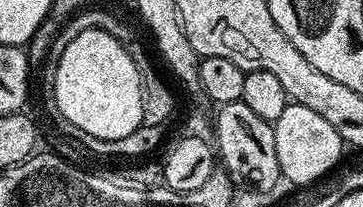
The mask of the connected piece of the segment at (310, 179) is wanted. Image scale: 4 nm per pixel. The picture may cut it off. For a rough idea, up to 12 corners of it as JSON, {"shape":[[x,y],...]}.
{"shape":[[300,103],[273,125],[279,174],[315,183],[339,163],[343,138]]}

